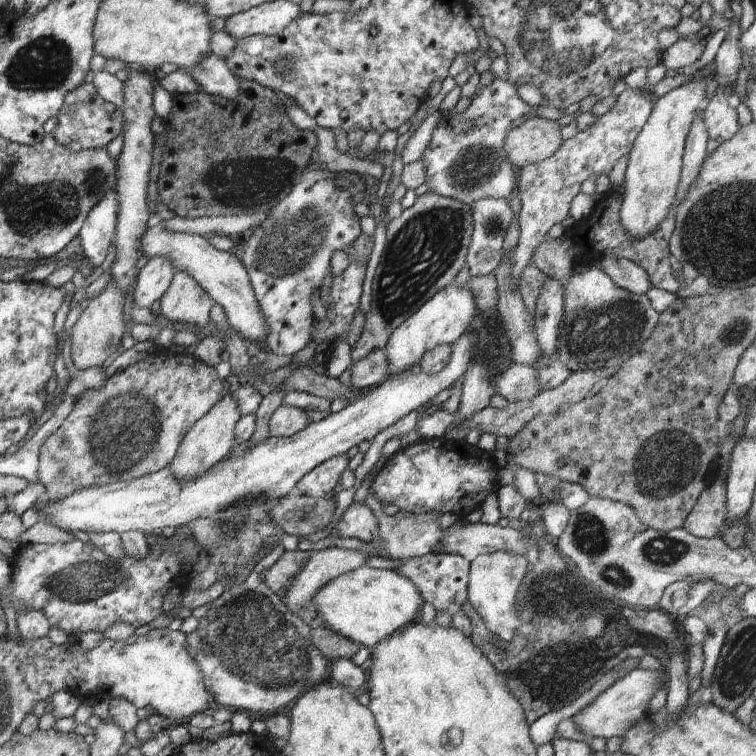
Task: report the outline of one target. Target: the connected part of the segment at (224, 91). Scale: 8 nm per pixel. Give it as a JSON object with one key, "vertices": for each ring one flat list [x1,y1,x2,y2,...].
{"vertices":[[214,53,204,55,192,68,185,70,201,86,201,90,225,99,237,99,239,80,229,71,225,59]]}

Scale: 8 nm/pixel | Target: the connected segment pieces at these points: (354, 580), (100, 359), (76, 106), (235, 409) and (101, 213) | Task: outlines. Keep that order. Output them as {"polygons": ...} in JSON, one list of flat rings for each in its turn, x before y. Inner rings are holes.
{"polygons":[[[368,565,345,572,323,584,312,600,319,617,318,623,368,649,407,624,414,623,425,603,411,580,392,569,371,568]],[[111,278,106,290,91,300,87,308,80,314,68,335,68,340,71,341,72,362,77,370,86,370,92,366,105,366,117,350,121,350,121,339,129,329,129,321,123,314,124,296,126,293,119,291]],[[82,83,65,96,57,114,57,124,50,136,72,152,84,149,104,149,123,129,123,112,115,104,106,102,92,83]],[[232,392,226,393,186,433,178,447,176,456,168,466,170,472,179,481,193,479,213,467,219,460,224,459,234,446,235,426,240,417,241,412,236,399,232,396]],[[110,189,105,192,88,213,79,237,85,255,97,268,108,256,108,248,115,240,117,212,119,211,117,192]]]}

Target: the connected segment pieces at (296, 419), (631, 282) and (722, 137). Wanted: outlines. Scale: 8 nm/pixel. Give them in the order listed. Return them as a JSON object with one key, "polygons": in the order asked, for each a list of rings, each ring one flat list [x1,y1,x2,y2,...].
{"polygons":[[[280,405,270,417,269,433,273,437,289,437,306,428,311,422,305,410]],[[607,256,602,258,598,264,610,280,614,281,614,284,628,292,644,295,651,287,646,271,628,259]],[[718,91,712,99,708,100,707,107,702,112,706,132,710,139,721,142,730,140,740,130,738,113,728,103,728,95]]]}

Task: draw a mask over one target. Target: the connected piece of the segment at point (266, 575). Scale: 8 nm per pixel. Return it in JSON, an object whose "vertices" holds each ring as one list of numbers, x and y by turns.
{"vertices":[[284,551,270,568,261,572,263,583,279,595,286,582,301,570,302,564,308,559,306,551]]}

